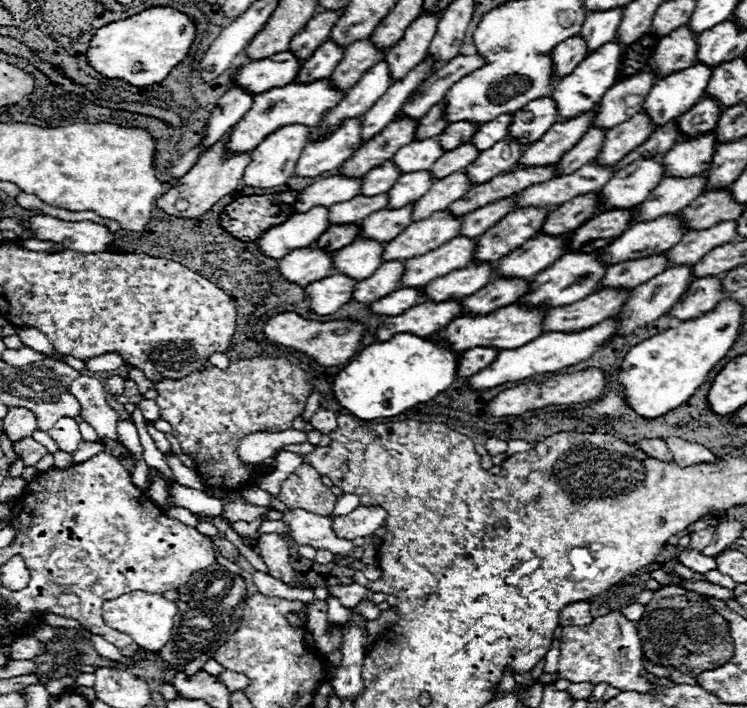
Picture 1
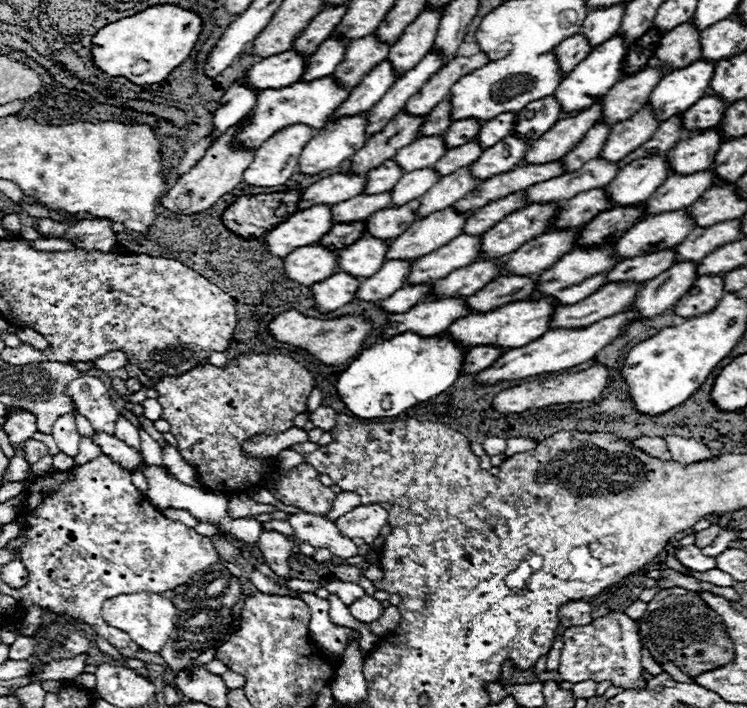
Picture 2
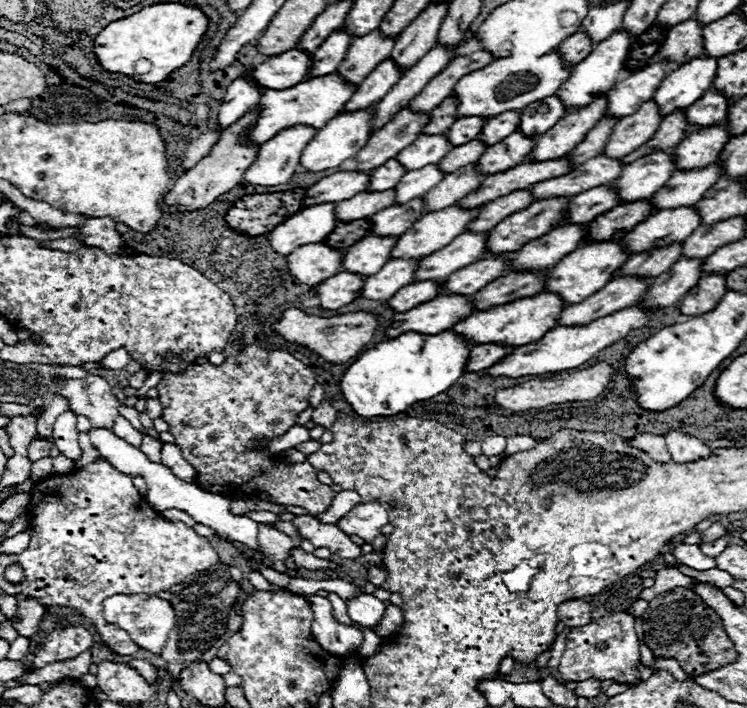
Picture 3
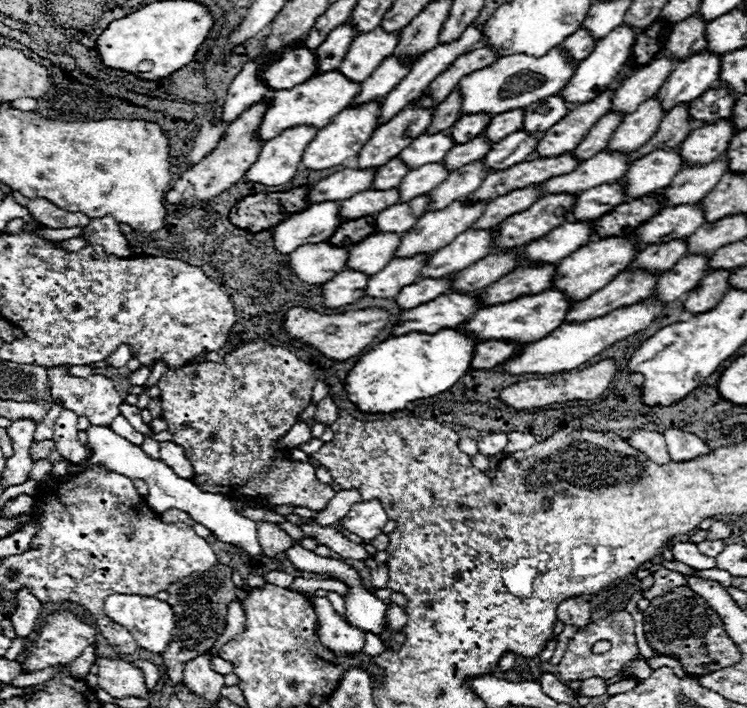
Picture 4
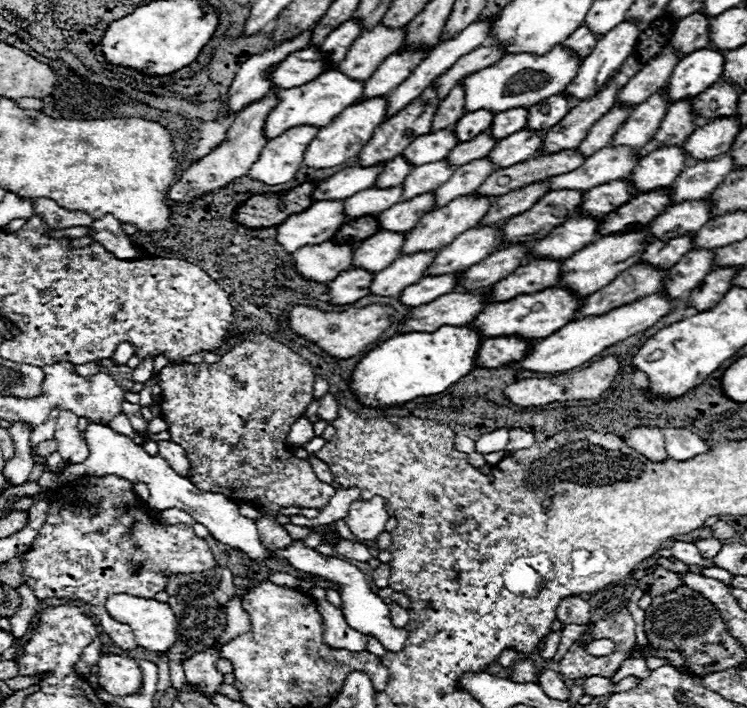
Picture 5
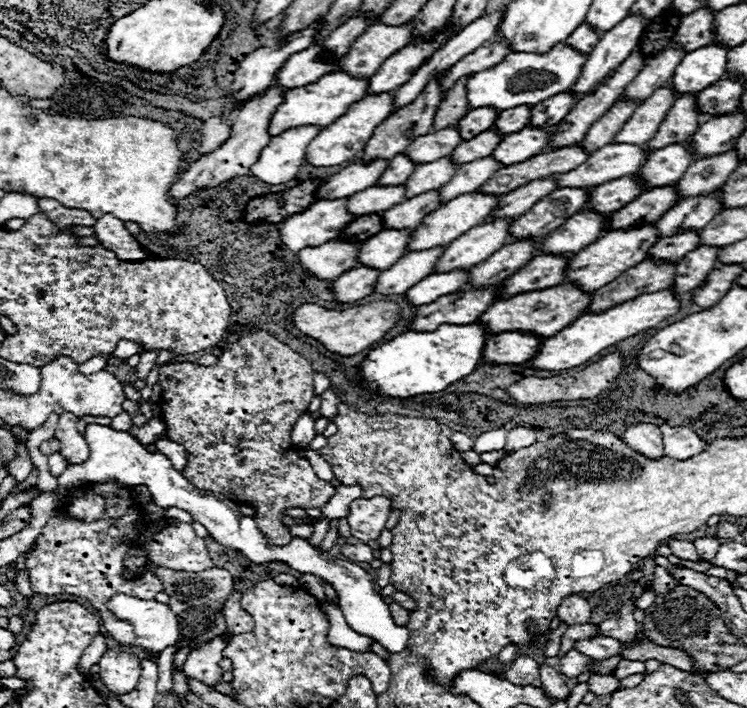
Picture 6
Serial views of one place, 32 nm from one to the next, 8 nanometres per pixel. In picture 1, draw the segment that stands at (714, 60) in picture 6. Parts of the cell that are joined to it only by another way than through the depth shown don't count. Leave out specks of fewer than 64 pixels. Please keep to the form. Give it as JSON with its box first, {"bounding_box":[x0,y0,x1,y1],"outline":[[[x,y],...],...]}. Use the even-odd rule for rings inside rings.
{"bounding_box":[644,64,712,128],"outline":[[[694,64],[664,80],[658,80],[644,102],[644,112],[650,116],[652,124],[660,128],[698,104],[708,86],[710,72],[712,68]]]}

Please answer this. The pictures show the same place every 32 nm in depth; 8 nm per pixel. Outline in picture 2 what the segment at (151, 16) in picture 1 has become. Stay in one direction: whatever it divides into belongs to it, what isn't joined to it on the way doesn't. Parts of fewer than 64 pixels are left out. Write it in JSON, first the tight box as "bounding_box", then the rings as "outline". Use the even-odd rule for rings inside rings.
{"bounding_box":[92,6,202,84],"outline":[[[150,6],[134,16],[116,20],[96,32],[92,38],[92,62],[98,70],[102,70],[108,76],[124,76],[134,84],[156,84],[162,82],[176,66],[180,66],[194,48],[194,42],[202,30],[202,20],[188,10],[182,10],[178,6]],[[144,60],[148,64],[148,70],[144,74],[134,74],[132,66]]]}

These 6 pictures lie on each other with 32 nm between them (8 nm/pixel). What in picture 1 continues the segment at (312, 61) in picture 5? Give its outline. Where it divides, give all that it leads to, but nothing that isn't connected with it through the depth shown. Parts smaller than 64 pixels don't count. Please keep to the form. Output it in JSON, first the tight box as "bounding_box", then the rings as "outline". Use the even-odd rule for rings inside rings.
{"bounding_box":[232,52,300,94],"outline":[[[280,52],[270,58],[262,58],[242,66],[234,74],[232,84],[244,88],[250,94],[260,94],[268,88],[286,86],[294,82],[298,70],[300,70],[298,58],[294,58],[290,52]]]}

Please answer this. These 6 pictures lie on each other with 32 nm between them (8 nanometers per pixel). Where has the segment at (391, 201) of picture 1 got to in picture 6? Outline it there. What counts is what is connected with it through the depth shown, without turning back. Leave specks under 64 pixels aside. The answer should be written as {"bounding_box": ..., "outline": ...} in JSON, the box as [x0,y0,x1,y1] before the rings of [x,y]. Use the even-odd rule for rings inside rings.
{"bounding_box":[406,158,456,198],"outline":[[[444,158],[442,162],[430,162],[430,166],[416,166],[416,170],[406,180],[406,198],[414,198],[418,194],[438,190],[444,186],[454,174],[456,168],[450,158]]]}

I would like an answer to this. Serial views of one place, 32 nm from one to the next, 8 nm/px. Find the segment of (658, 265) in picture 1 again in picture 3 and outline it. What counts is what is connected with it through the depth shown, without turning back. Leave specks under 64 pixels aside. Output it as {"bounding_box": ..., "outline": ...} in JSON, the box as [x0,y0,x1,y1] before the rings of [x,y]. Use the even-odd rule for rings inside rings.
{"bounding_box":[612,242,680,280],"outline":[[[678,242],[674,246],[666,246],[662,250],[648,250],[646,254],[636,254],[634,258],[630,258],[628,262],[622,264],[622,268],[618,268],[612,274],[612,280],[620,278],[620,276],[644,276],[644,278],[654,278],[666,270],[670,270],[680,258],[678,258]]]}

